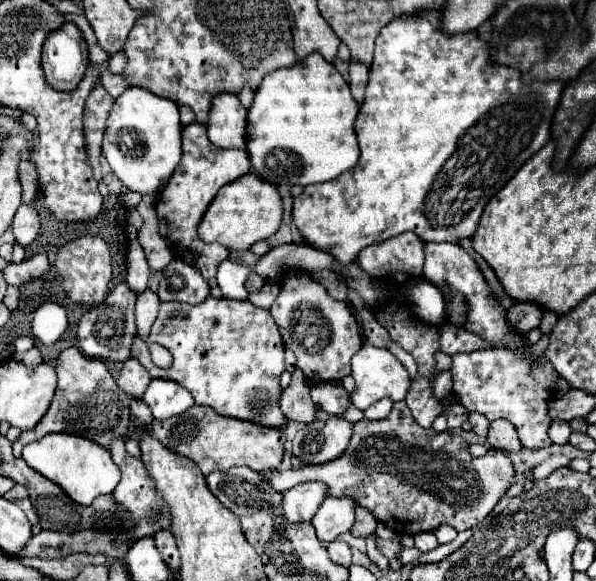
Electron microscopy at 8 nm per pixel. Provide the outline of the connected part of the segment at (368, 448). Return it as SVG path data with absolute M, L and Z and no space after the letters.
M399 401L391 417L383 421L361 419L355 423L349 447L339 459L323 465L269 471L263 473L263 479L279 493L305 481L321 481L327 485L329 495L355 499L355 505L371 511L377 521L395 533L417 535L435 531L439 525L451 525L457 531L477 527L507 491L513 479L513 467L501 451L473 457L463 437L419 427L407 403Z

